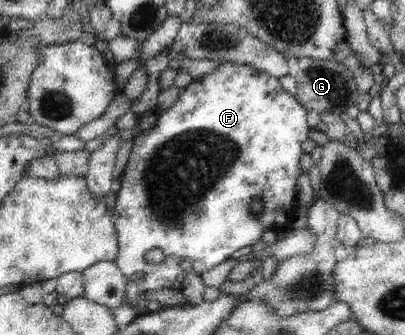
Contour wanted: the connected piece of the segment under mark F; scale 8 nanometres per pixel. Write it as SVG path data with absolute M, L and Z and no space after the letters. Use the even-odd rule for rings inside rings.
M226 62L218 65L216 69L204 73L196 80L192 80L185 88L181 89L180 95L173 105L165 110L159 111L160 117L156 121L156 125L152 125L150 129L142 131L133 137L131 151L128 153L128 163L124 172L120 176L121 187L118 191L116 202L110 216L114 222L117 233L117 258L113 261L117 268L120 269L124 277L132 277L134 273L143 273L143 278L134 280L128 279L125 285L124 297L122 304L134 303L137 301L136 315L142 316L150 313L148 309L148 300L144 293L148 291L158 291L158 289L172 288L182 289L182 283L186 279L186 271L180 268L182 259L190 259L192 261L192 269L196 275L202 277L202 273L210 271L212 267L216 267L219 263L224 263L232 257L234 251L242 249L242 247L250 247L254 243L258 243L262 239L262 233L265 231L275 231L288 227L294 219L296 208L296 180L305 173L300 167L300 156L302 155L302 141L308 139L308 132L312 129L308 127L306 116L308 108L298 104L296 98L286 92L278 82L278 78L268 75L266 72L254 69L250 64L239 64L234 62ZM254 201L262 201L262 212L256 216L250 205ZM152 249L162 249L165 262L161 264L151 264L146 261L146 253Z

